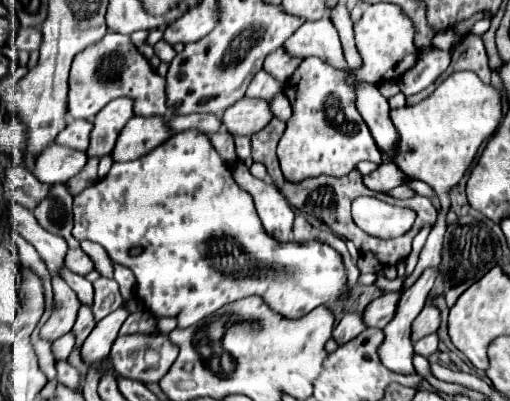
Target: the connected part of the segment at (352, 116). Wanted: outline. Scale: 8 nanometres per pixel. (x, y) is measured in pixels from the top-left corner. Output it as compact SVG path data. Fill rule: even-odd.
M304 58L286 80L284 96L290 100L292 116L278 142L278 160L288 182L302 182L322 174L340 178L350 174L362 160L380 164L380 150L356 110L354 92L340 70L330 68L320 58Z

